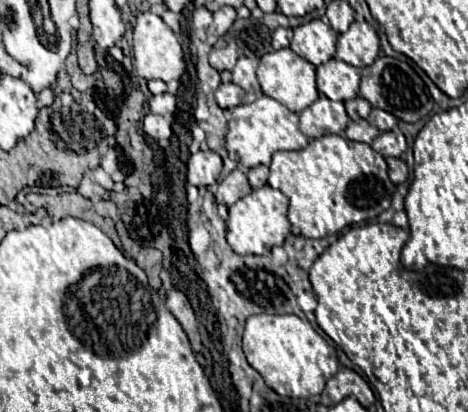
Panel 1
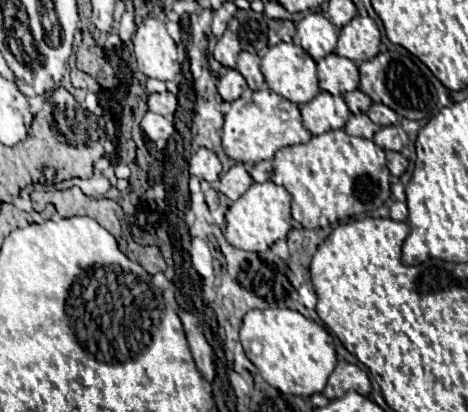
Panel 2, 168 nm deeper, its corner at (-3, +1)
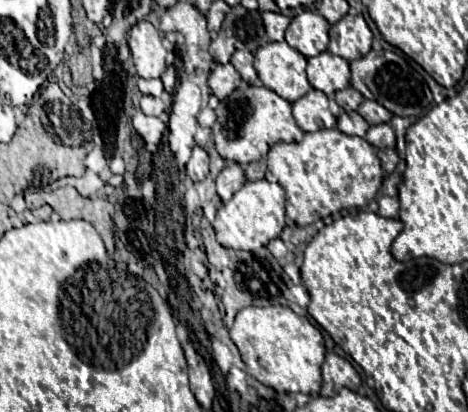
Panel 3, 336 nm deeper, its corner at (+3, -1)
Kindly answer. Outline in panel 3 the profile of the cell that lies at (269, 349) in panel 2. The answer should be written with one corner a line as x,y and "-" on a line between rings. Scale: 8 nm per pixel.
246,307
234,319
230,339
236,343
246,371
266,387
278,393
306,393
318,395
322,385
320,367
324,363
326,347
322,333
306,319
296,315
290,307

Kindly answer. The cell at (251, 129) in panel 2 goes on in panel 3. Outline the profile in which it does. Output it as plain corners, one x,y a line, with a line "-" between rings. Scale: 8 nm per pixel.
250,85
244,91
236,89
232,95
220,101
220,105
216,107
216,123
212,125
212,135
216,151
224,159
246,165
264,159
268,149
276,143
300,141
304,137
304,131
296,125
292,117
292,105
286,99
278,97
272,89

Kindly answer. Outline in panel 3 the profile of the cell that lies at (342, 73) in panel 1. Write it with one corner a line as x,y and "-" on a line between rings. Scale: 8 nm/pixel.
322,51
316,57
310,57
306,73
310,85
314,89
324,91
328,97
350,85
348,61
338,55
332,55
330,51

